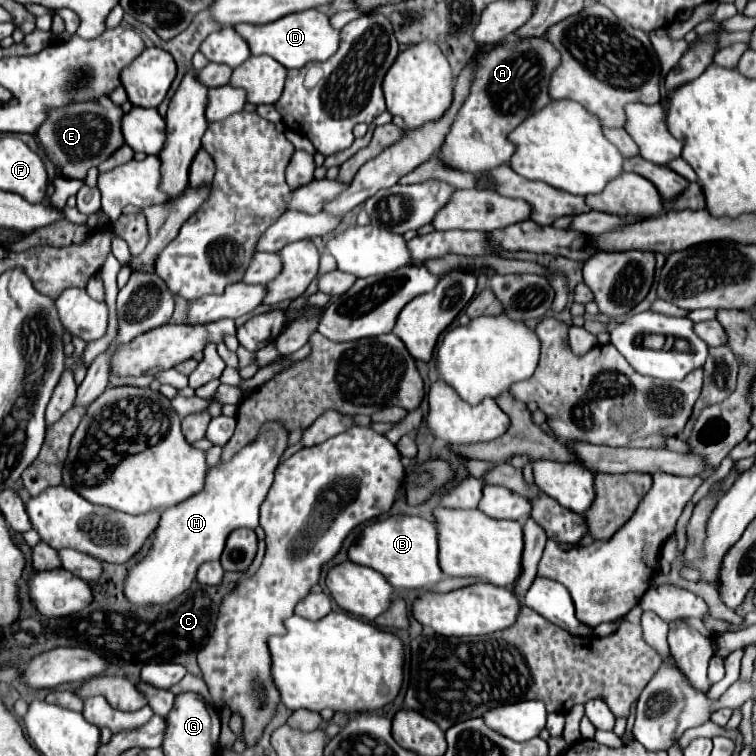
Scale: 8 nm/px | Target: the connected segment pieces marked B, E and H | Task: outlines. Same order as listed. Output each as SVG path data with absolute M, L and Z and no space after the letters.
M389 515L363 529L361 539L349 547L349 561L379 571L393 589L425 589L441 581L443 571L437 561L437 527L433 521L411 515Z
M99 97L99 101L75 101L75 105L63 105L63 109L55 109L55 113L41 123L37 135L45 145L47 157L55 165L61 165L63 175L67 179L83 181L89 167L97 167L109 159L125 143L121 133L121 117L121 107L109 97Z
M275 421L265 423L251 445L245 445L231 461L221 461L207 471L205 489L183 501L183 505L165 509L159 529L153 535L151 551L129 571L125 579L127 599L137 605L169 603L173 597L189 589L201 563L221 557L225 539L231 531L239 527L255 529L259 525L259 507L273 485L273 473L287 445L287 427Z

